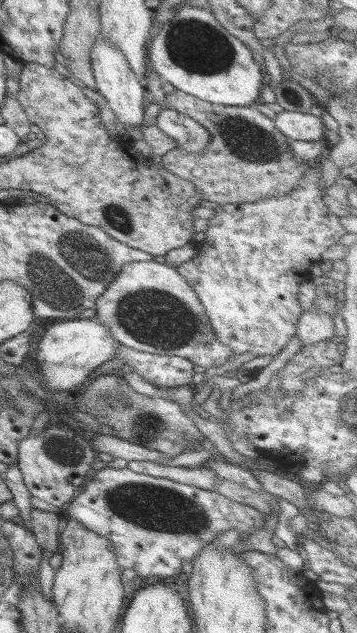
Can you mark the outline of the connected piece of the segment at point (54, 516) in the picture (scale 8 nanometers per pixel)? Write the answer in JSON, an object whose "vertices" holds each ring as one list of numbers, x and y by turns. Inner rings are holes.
{"vertices":[[30,507,30,530,37,542,37,545,51,552,53,555,59,552,59,537,61,527,60,513,42,512]]}

